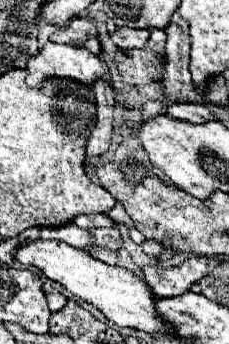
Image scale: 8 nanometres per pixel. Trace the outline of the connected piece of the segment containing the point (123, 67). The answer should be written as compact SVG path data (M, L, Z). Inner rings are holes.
M152 29L150 39L140 49L118 49L114 55L116 69L120 71L122 83L128 85L150 85L160 83L164 73L164 43L166 33Z

